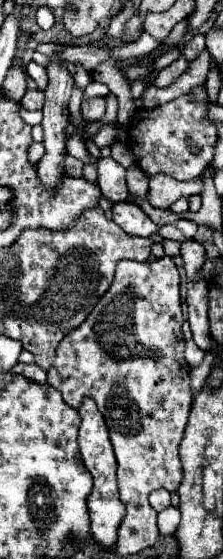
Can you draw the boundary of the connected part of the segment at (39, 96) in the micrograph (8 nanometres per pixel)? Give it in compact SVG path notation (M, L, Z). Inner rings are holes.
M27 90L19 104L21 104L23 108L27 108L27 110L41 110L41 106L43 106L43 96L45 96L45 94L43 94L41 90Z

